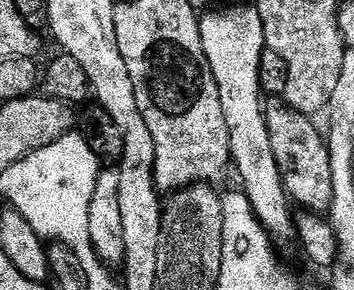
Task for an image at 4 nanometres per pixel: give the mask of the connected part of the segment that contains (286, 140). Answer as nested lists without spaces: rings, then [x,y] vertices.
[[[276,101],[264,112],[266,129],[270,133],[270,149],[274,149],[274,161],[278,161],[284,190],[293,204],[308,213],[327,212],[332,203],[332,154],[326,146],[325,136],[320,135],[313,120],[293,107]]]

